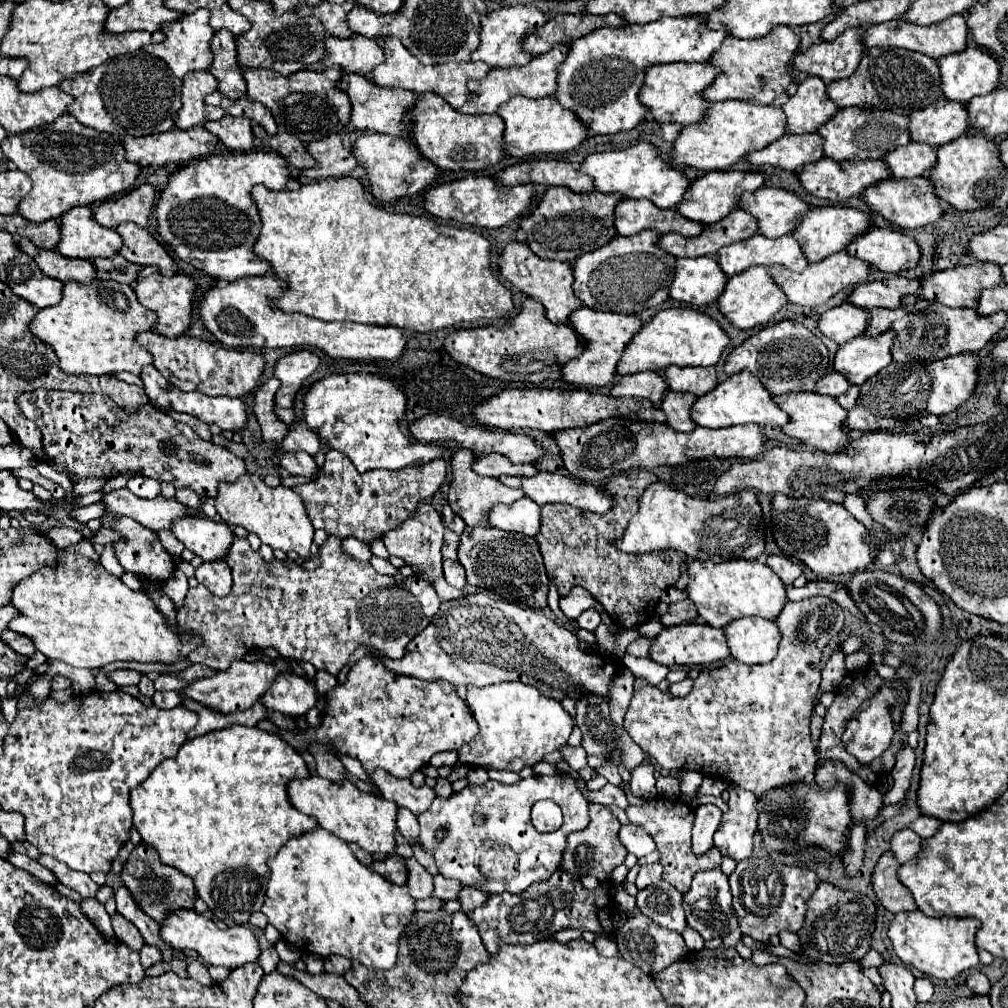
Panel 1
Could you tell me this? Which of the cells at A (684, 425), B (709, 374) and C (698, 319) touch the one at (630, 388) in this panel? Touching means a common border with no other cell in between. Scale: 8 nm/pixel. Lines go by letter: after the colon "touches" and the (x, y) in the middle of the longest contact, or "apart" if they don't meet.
A: touches (663, 397)
B: touches (665, 380)
C: touches (640, 372)

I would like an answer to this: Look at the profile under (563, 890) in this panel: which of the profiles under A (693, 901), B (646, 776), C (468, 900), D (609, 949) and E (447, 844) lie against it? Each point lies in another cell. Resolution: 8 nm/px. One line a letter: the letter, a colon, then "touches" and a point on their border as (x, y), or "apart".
A: apart
B: apart
C: touches (480, 906)
D: touches (605, 937)
E: touches (527, 889)

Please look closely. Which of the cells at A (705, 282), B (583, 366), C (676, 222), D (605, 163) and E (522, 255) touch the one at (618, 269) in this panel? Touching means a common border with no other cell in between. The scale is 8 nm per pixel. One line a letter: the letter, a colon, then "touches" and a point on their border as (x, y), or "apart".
A: touches (673, 278)
B: touches (609, 311)
C: touches (639, 232)
D: apart
E: touches (572, 284)

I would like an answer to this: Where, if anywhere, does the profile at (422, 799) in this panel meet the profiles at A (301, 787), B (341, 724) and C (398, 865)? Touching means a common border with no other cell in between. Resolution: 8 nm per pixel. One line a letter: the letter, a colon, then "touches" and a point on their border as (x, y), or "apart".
A: touches (391, 800)
B: touches (388, 774)
C: apart

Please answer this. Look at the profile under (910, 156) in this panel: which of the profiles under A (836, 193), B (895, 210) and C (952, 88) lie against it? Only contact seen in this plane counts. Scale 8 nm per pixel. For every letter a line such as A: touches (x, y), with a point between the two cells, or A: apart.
A: touches (889, 167)
B: touches (910, 178)
C: apart

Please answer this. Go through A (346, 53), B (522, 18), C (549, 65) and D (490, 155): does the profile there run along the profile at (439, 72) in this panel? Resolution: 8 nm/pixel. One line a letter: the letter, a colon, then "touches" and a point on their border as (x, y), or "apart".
A: touches (381, 63)
B: touches (482, 61)
C: touches (469, 88)
D: touches (442, 97)

